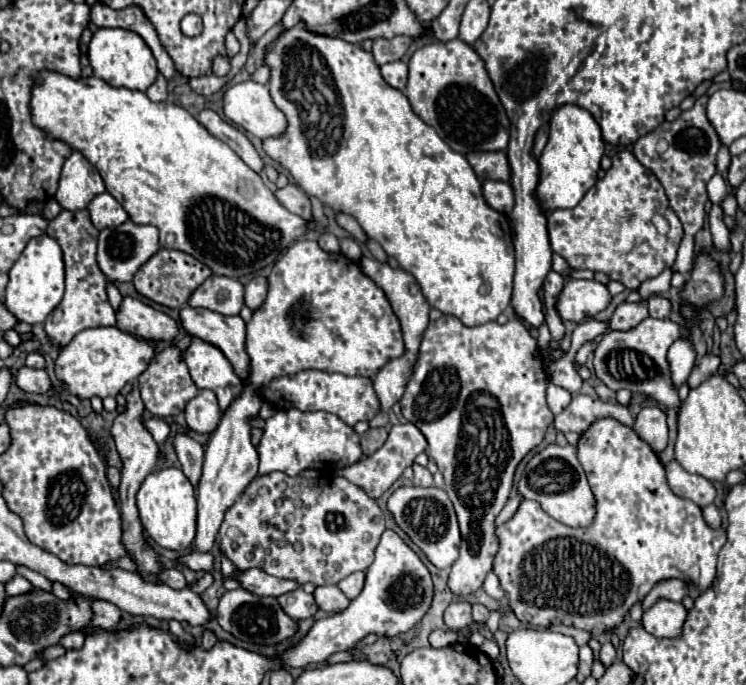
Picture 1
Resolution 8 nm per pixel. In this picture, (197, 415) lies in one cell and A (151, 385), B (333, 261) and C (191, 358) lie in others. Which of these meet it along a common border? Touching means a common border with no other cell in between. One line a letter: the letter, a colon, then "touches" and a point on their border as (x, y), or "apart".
A: touches (189, 401)
B: touches (218, 424)
C: touches (215, 396)

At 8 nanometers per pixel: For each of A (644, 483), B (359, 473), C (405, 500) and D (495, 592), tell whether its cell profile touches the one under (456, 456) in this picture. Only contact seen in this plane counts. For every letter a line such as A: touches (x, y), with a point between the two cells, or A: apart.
A: touches (498, 548)
B: touches (420, 431)
C: touches (459, 544)
D: touches (484, 580)

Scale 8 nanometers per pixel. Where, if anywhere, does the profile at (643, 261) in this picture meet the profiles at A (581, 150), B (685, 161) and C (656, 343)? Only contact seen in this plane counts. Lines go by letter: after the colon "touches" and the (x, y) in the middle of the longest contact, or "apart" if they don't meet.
A: touches (576, 204)
B: touches (667, 200)
C: apart

